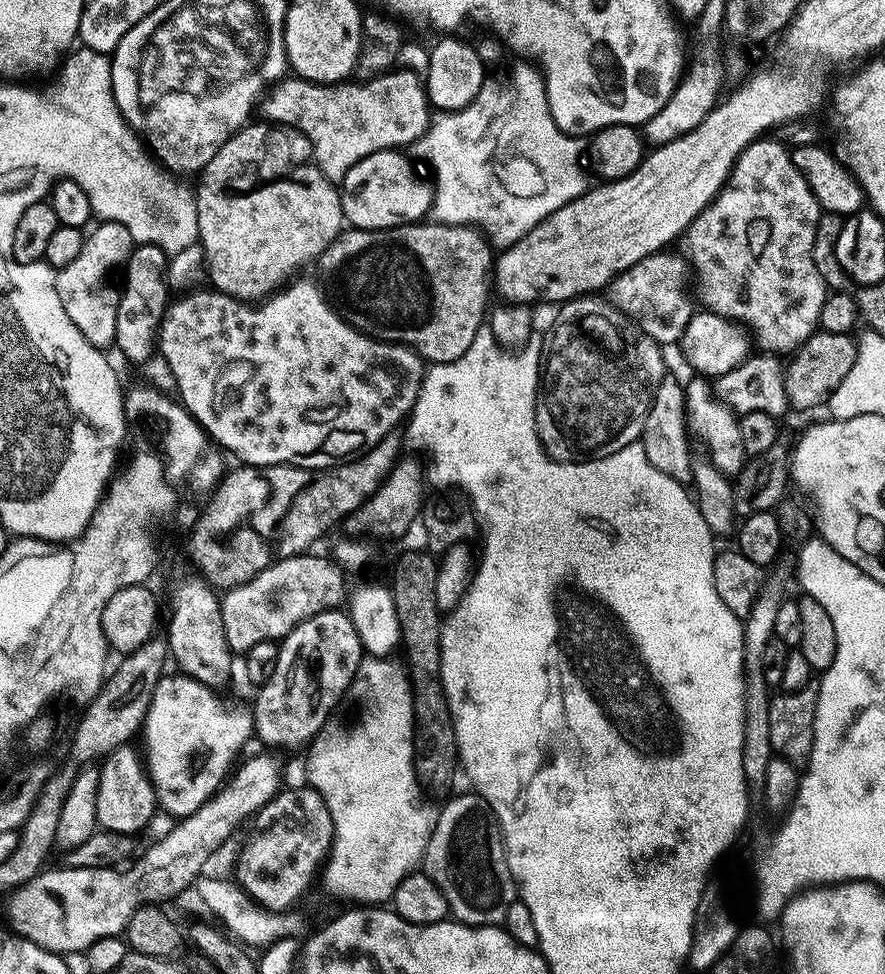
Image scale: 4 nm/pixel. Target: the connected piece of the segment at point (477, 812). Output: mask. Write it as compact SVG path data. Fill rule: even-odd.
M479 794L472 796L453 795L444 809L439 809L436 825L430 834L430 842L424 851L422 871L442 890L449 913L462 924L477 926L500 926L506 918L506 910L518 899L516 879L510 874L510 866L504 849L504 838L492 808Z

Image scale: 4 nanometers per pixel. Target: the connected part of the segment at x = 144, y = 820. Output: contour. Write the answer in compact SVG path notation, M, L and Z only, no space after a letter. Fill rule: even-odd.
M132 746L116 748L111 754L104 757L100 768L100 781L96 794L96 823L105 832L123 832L137 834L152 820L152 815L158 812L156 791L152 789L152 782L148 778L145 765L141 757L132 749Z

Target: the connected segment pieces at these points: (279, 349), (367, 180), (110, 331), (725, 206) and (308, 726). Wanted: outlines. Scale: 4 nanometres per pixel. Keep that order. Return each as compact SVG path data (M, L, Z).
M297 279L295 282L289 283L287 287L283 290L267 297L263 302L257 303L253 306L251 303L235 300L234 297L226 295L225 292L217 292L215 290L207 290L208 292L202 292L204 290L192 290L189 291L186 295L183 295L181 298L176 298L171 301L168 305L168 310L164 314L164 321L160 324L160 335L158 337L158 352L159 355L164 355L164 360L168 363L168 368L172 371L172 376L176 379L176 388L180 393L178 393L178 399L181 404L184 405L184 408L187 412L200 424L201 428L204 429L205 433L209 437L212 436L225 448L228 452L233 452L237 456L237 461L243 462L248 466L255 466L258 468L265 468L271 464L293 464L299 468L334 468L338 464L345 463L357 456L362 452L368 452L372 449L376 443L383 436L388 435L389 432L393 431L397 427L396 423L403 421L405 417L411 413L414 402L418 398L420 393L420 384L424 380L424 374L426 371L425 361L421 360L411 348L403 344L393 344L387 340L377 340L374 336L367 336L365 332L359 332L357 328L351 328L345 320L340 316L339 311L329 301L326 299L323 291L315 283L312 284L308 280Z
M400 150L375 152L350 166L346 178L340 181L338 187L344 219L351 227L366 230L401 228L404 224L423 221L429 215L433 185L427 179L424 181L416 177L413 161L404 154Z
M100 222L97 228L85 235L84 245L78 258L70 262L70 266L59 269L56 273L58 298L62 298L62 306L66 314L78 330L82 330L82 338L101 350L111 349L116 342L118 330L118 302L121 289L112 285L112 271L123 269L132 253L134 241L132 232L126 226Z
M761 138L755 140L753 144L747 144L742 150L742 154L737 157L732 166L732 172L728 175L723 188L717 193L714 199L708 203L698 214L698 218L694 218L694 222L690 222L690 226L685 230L682 237L682 255L690 265L691 275L696 280L696 292L694 288L694 296L697 301L700 300L707 311L725 316L727 320L734 320L737 324L743 326L750 333L751 339L754 341L761 353L764 354L787 354L795 353L800 345L806 343L811 336L817 331L820 323L820 315L822 314L822 306L826 302L826 298L830 294L830 289L824 283L822 274L818 274L818 266L814 266L814 234L818 230L818 222L822 215L822 209L819 202L814 198L814 194L808 188L806 178L802 178L802 174L798 170L798 166L794 166L792 161L792 153L784 144L771 138Z
M344 610L314 614L314 618L302 622L279 641L279 646L274 674L259 685L260 693L250 707L255 739L260 739L268 750L311 745L329 723L328 715L336 703L351 689L360 661L366 656L358 630L354 630L352 619Z

